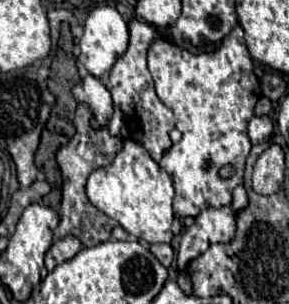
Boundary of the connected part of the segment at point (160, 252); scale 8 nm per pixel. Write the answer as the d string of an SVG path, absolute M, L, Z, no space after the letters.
M152 244L150 246L150 252L168 268L174 260L174 252L172 252L172 246L170 244Z

